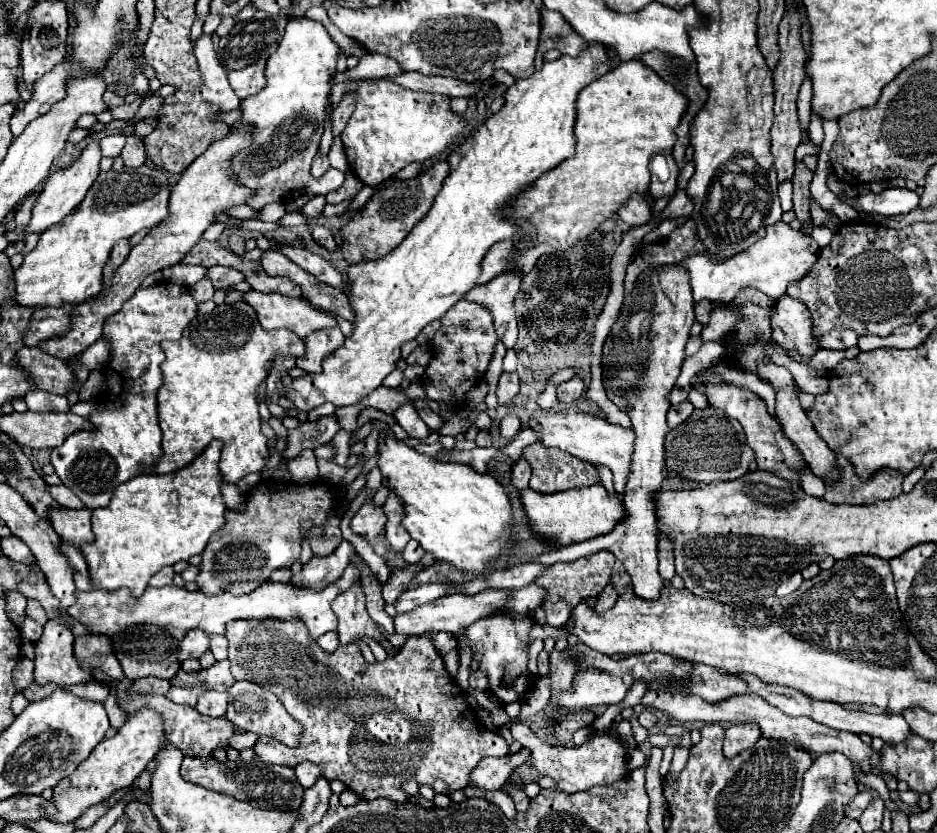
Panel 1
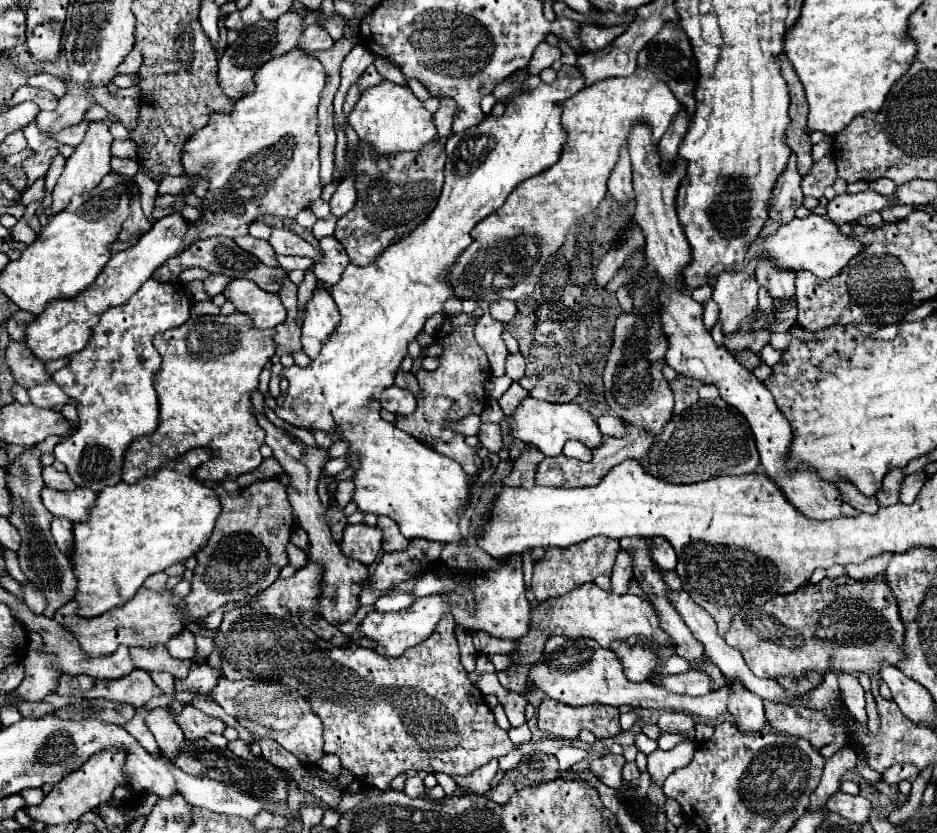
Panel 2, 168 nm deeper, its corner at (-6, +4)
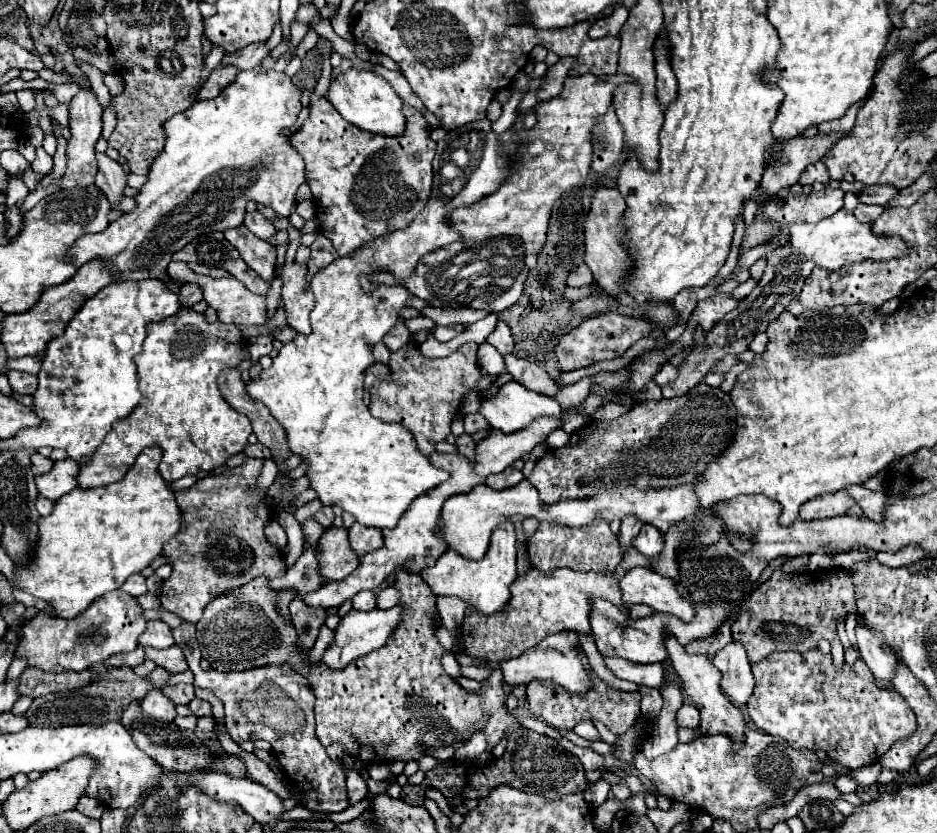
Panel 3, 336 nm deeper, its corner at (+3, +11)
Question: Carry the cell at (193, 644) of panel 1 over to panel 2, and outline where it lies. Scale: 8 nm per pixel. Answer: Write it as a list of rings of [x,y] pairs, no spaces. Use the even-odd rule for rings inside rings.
[[[180,631],[178,635],[170,637],[166,643],[166,649],[172,657],[176,659],[192,659],[196,653],[196,645],[194,645],[194,635],[190,631]]]

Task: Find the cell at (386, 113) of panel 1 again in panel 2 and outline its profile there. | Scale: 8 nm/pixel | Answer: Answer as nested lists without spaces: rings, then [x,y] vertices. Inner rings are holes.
[[[382,81],[360,93],[358,103],[350,113],[350,125],[362,141],[368,141],[378,155],[394,155],[400,151],[418,151],[422,145],[436,137],[432,115],[422,107],[418,97],[408,89]]]

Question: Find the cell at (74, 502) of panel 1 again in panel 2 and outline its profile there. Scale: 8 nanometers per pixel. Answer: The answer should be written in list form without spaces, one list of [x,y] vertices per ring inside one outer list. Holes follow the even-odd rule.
[[[44,467],[42,477],[44,477],[46,487],[50,487],[50,489],[56,489],[56,491],[76,489],[76,485],[74,485],[74,481],[70,479],[70,475],[68,475],[68,473],[60,473],[60,471],[56,471],[54,467]]]

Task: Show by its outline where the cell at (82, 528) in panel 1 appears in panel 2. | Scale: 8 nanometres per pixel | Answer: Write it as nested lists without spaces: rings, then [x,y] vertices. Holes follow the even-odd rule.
[[[48,487],[42,489],[44,507],[52,515],[66,517],[72,523],[86,521],[94,501],[96,501],[96,493],[92,489],[80,489],[80,487],[76,487],[74,491],[54,491]]]

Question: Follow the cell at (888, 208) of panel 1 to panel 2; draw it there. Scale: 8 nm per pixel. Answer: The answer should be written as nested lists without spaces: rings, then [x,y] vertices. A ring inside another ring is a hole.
[[[862,191],[862,193],[842,193],[836,195],[832,201],[828,201],[826,211],[832,223],[844,225],[850,221],[856,221],[858,217],[872,213],[872,211],[882,211],[884,207],[892,207],[894,197],[884,197],[874,191]]]

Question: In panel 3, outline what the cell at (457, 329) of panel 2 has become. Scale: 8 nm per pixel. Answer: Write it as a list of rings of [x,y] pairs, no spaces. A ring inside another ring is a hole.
[[[409,343],[393,352],[389,360],[391,378],[375,382],[371,388],[369,410],[375,418],[383,422],[399,422],[411,430],[417,448],[431,456],[435,446],[451,434],[451,422],[461,408],[461,400],[467,392],[479,390],[481,370],[477,366],[477,344],[463,344],[451,356],[429,360],[421,364],[421,352],[413,343]]]

